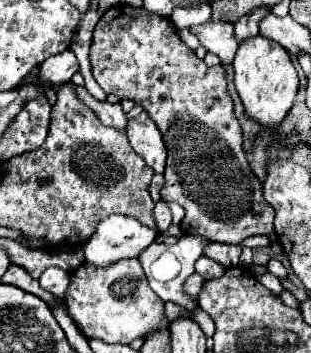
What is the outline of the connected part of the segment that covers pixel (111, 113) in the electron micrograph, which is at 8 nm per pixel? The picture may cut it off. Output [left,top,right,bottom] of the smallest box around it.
[78,86,128,132]

